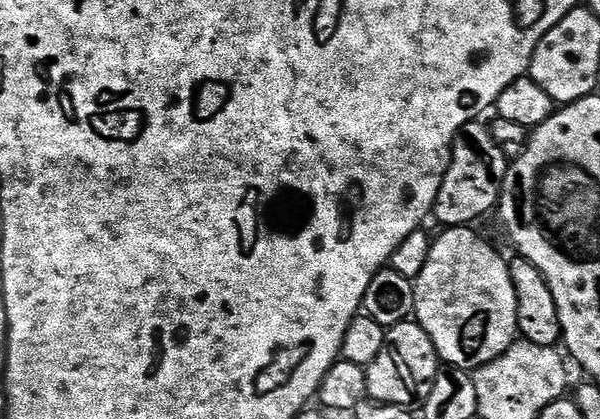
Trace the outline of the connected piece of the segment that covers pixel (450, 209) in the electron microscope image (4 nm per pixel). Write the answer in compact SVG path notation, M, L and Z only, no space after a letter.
M471 123L463 127L450 151L450 166L436 195L433 220L438 220L442 227L473 226L485 213L493 214L502 195L507 168L508 158L500 151L485 124Z

